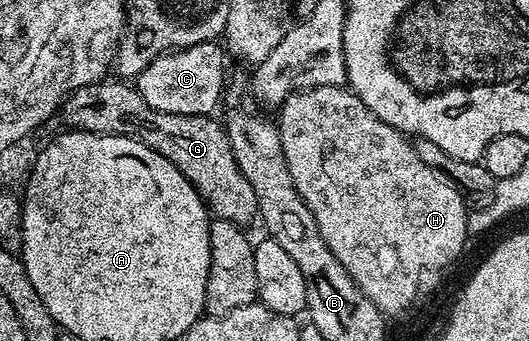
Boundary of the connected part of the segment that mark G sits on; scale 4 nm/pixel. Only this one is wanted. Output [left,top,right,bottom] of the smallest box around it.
[59,77,259,225]

